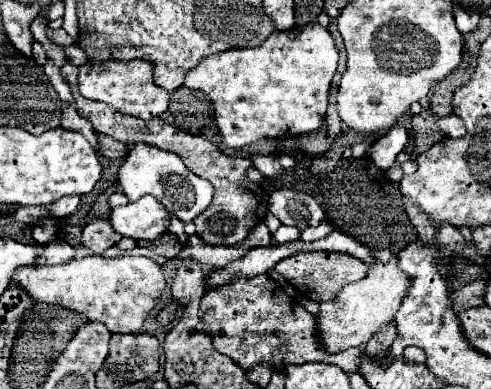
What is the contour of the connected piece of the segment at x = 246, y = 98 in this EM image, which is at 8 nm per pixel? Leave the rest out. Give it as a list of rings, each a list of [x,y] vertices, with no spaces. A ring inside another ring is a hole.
[[[307,23],[305,27],[295,27],[291,31],[275,31],[267,41],[263,41],[263,45],[255,49],[229,49],[225,53],[207,55],[191,71],[187,71],[183,85],[203,91],[211,97],[215,107],[215,123],[223,135],[223,141],[229,147],[239,149],[265,137],[283,139],[317,131],[325,119],[327,95],[337,69],[337,61],[339,53],[329,31],[319,23]]]

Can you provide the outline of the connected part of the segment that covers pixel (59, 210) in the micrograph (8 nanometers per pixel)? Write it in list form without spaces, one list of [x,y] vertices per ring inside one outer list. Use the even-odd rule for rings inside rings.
[[[63,197],[63,199],[59,199],[59,203],[51,205],[49,211],[53,217],[63,219],[63,217],[69,217],[77,209],[77,205],[79,205],[79,197]]]

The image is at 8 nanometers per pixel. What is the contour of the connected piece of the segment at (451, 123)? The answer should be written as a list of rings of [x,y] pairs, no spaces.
[[[445,115],[445,117],[441,117],[439,119],[439,127],[441,127],[441,131],[447,135],[447,137],[463,137],[463,133],[465,133],[465,125],[463,125],[463,121],[461,121],[461,117],[457,117],[457,115]]]

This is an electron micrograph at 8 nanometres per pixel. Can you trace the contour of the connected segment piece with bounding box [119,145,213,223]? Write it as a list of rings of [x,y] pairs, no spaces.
[[[135,145],[125,157],[119,169],[119,185],[129,201],[137,201],[143,195],[153,195],[167,211],[177,215],[181,221],[191,223],[199,213],[203,213],[213,199],[213,185],[189,169],[173,153],[163,153],[161,149],[149,149],[147,145]]]

